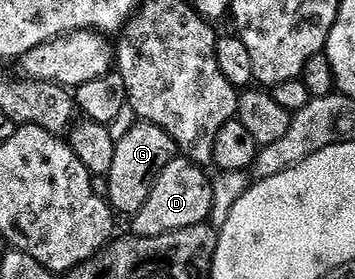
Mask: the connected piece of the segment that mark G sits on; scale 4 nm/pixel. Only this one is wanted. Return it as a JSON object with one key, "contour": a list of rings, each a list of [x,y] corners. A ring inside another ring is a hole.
{"contour":[[[136,121],[126,137],[116,141],[114,161],[106,176],[106,198],[113,212],[120,217],[137,215],[142,205],[146,205],[146,197],[150,197],[150,189],[158,173],[162,173],[162,169],[166,169],[166,165],[170,165],[170,161],[177,158],[177,155],[178,148],[174,137],[170,137],[166,129],[153,123]]]}

